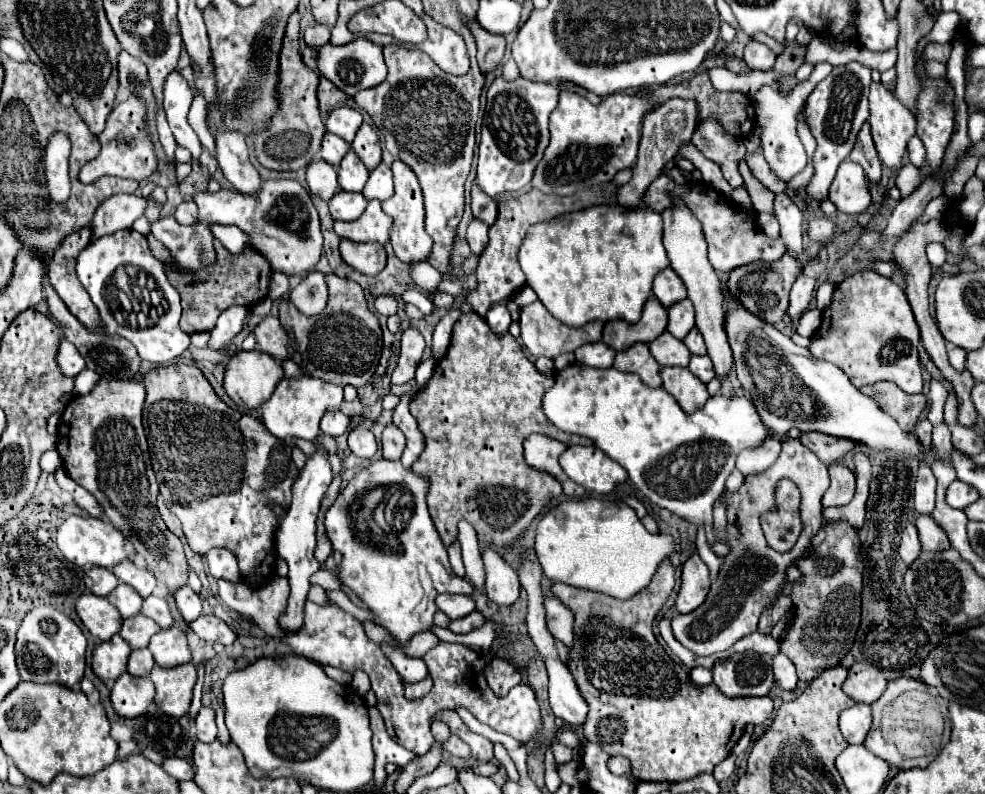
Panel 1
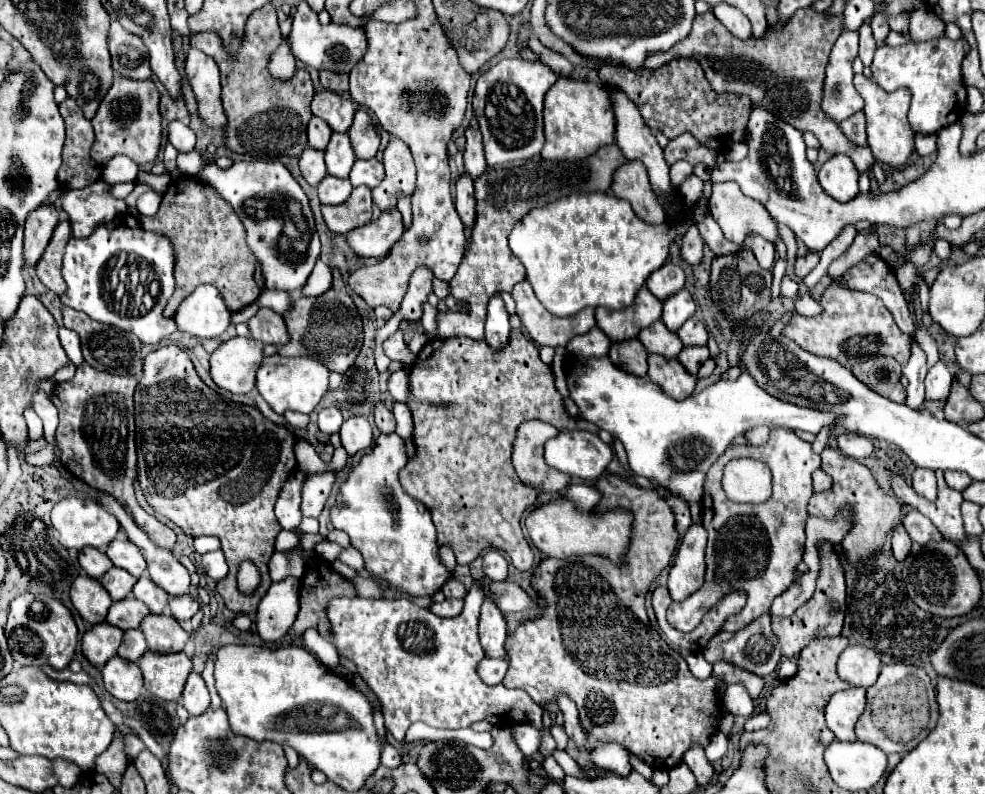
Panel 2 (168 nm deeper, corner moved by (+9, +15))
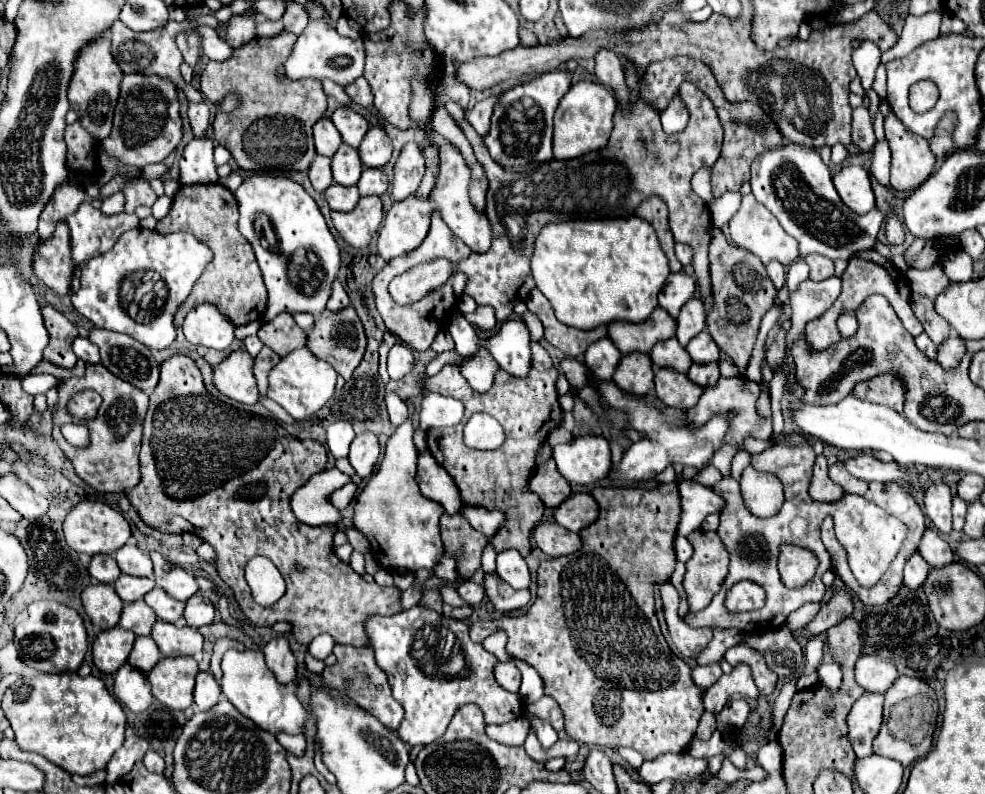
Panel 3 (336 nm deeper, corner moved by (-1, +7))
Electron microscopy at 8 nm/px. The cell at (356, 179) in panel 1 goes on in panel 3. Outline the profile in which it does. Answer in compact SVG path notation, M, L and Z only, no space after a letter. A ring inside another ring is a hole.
M342 143L336 155L332 157L334 181L340 185L356 185L362 173L362 161L354 147Z

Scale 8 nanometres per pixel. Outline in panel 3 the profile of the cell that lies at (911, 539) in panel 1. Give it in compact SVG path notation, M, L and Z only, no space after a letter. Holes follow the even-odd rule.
M918 553L912 555L906 561L906 567L904 567L904 585L910 587L910 589L922 587L922 583L928 577L928 571L930 571L930 567L926 565L926 561Z

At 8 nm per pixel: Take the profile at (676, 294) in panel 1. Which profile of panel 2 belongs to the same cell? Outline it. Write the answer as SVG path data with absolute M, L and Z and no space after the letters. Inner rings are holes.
M664 263L660 269L656 269L648 281L646 287L660 299L664 301L666 297L674 295L676 291L680 291L684 287L684 271L674 265L674 263Z

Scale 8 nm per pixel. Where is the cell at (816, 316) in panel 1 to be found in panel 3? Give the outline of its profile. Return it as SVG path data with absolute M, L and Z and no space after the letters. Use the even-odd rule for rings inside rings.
M844 313L838 319L838 329L842 333L842 337L852 337L858 331L858 321L854 313Z

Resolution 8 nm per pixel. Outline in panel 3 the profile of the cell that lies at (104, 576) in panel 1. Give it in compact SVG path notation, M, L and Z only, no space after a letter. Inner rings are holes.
M94 555L88 565L88 573L94 579L98 579L100 583L114 583L122 575L122 571L112 555Z

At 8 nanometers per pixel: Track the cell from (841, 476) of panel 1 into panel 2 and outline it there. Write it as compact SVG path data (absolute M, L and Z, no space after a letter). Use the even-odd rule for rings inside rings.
M826 447L820 457L822 457L822 471L832 477L832 487L828 491L814 493L810 499L808 511L810 511L810 515L832 517L840 507L850 505L850 509L854 511L856 517L854 517L852 531L844 537L842 547L844 547L850 563L856 563L860 559L868 559L874 553L874 549L886 541L890 529L896 523L900 523L900 517L898 517L900 515L900 503L894 497L886 495L878 487L878 483L874 481L872 473L856 459L842 455L838 449L830 449L830 447Z

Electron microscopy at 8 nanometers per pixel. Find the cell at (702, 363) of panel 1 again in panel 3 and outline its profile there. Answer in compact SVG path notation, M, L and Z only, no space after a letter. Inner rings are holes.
M692 363L690 371L688 371L688 379L700 387L710 387L716 385L720 379L720 369L718 363L708 363L708 365L698 365Z

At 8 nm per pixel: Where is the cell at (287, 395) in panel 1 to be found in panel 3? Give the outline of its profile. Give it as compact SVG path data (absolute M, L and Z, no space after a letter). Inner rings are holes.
M302 347L282 357L280 363L270 371L268 381L270 381L268 397L274 399L278 405L282 405L294 419L302 421L312 413L316 413L332 397L336 385L336 371L332 369L330 363L314 357L310 349Z

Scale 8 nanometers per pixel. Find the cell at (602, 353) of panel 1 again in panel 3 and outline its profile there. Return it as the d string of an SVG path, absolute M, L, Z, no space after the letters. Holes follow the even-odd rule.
M604 337L594 345L590 345L590 349L586 349L584 363L596 379L610 381L614 375L614 369L618 367L620 357L622 353L614 347L614 343L608 337Z

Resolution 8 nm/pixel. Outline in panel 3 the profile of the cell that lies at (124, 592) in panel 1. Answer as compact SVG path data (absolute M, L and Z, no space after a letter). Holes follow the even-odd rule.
M120 575L114 581L114 589L120 595L122 601L132 603L142 599L148 591L154 589L154 579L146 579L146 577L132 577L132 575Z

